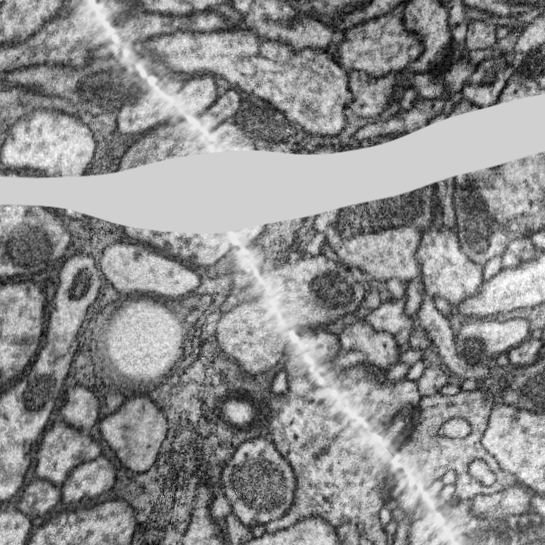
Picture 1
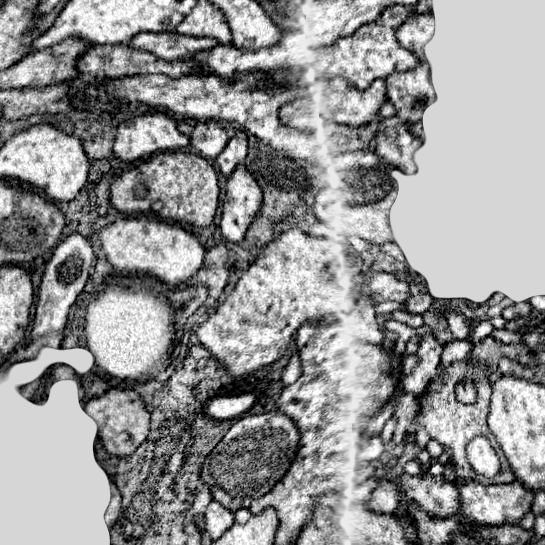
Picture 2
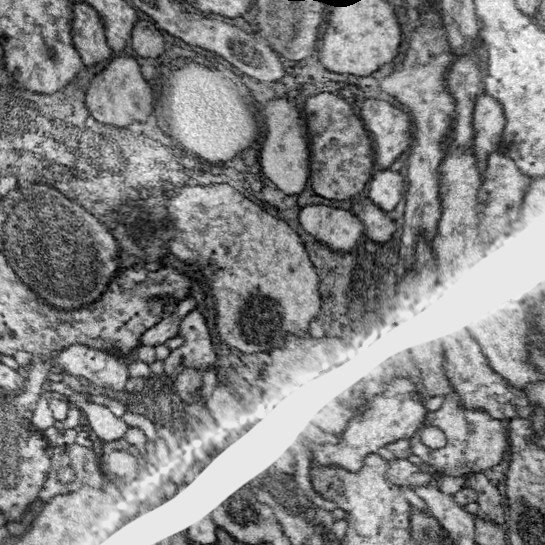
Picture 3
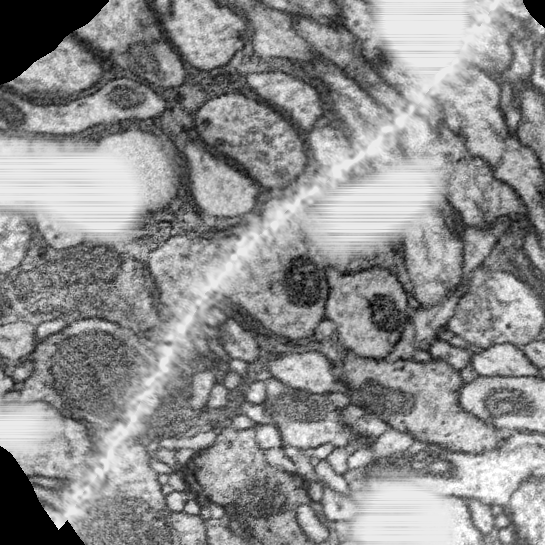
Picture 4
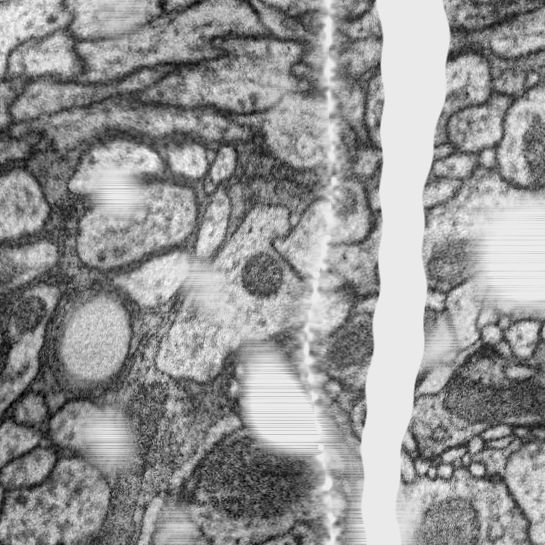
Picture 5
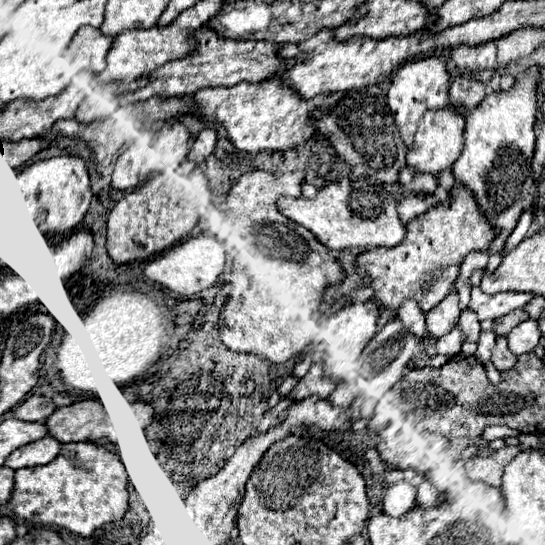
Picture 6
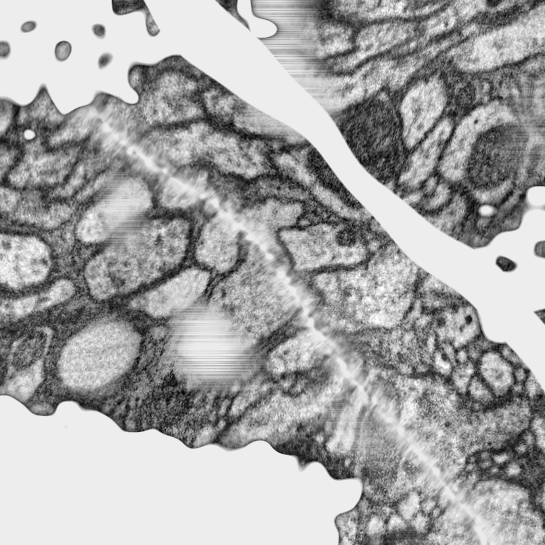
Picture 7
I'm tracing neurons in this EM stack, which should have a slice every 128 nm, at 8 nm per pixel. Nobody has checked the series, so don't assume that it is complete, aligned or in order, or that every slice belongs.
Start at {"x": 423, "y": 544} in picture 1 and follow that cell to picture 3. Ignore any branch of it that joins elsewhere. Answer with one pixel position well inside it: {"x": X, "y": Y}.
{"x": 9, "y": 380}

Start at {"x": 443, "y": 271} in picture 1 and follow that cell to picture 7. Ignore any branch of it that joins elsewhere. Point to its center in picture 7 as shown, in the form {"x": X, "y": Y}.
{"x": 240, "y": 156}

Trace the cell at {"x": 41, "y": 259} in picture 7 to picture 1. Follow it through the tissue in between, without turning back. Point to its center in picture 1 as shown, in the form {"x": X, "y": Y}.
{"x": 52, "y": 143}

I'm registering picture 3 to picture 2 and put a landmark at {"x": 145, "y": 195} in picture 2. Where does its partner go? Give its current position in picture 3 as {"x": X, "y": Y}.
{"x": 334, "y": 131}

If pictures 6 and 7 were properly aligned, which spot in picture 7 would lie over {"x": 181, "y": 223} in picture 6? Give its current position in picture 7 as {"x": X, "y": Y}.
{"x": 172, "y": 252}

